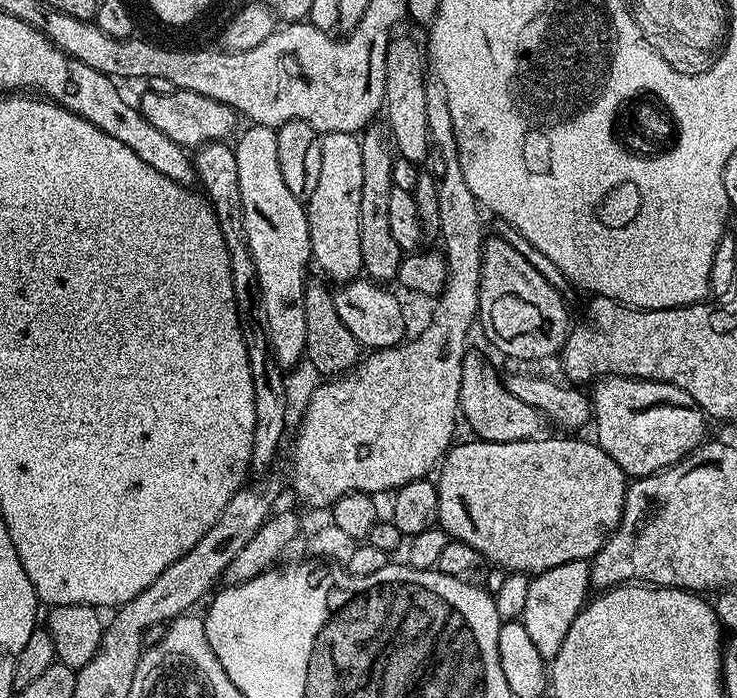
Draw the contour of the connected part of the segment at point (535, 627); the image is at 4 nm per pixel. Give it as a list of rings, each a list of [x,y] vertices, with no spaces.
[[[586,560],[562,562],[562,566],[537,572],[531,577],[522,623],[526,626],[538,654],[542,654],[545,661],[551,662],[558,654],[558,650],[562,650],[566,630],[570,630],[574,618],[578,618],[589,599],[591,582],[592,570],[589,561]]]

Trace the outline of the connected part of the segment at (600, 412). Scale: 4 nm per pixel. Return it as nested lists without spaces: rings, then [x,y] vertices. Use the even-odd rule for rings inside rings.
[[[601,376],[590,388],[592,415],[596,424],[595,443],[629,478],[650,476],[654,472],[663,472],[665,468],[684,460],[695,448],[705,443],[709,421],[704,411],[682,390],[673,384],[657,380],[635,380],[633,376]]]

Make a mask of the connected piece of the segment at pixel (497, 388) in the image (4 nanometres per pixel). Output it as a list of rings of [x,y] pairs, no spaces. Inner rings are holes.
[[[469,350],[462,362],[462,386],[460,387],[460,416],[473,428],[475,435],[490,442],[518,442],[539,437],[546,425],[543,412],[526,406],[514,394],[510,394],[507,383],[495,367],[484,358],[483,354]]]

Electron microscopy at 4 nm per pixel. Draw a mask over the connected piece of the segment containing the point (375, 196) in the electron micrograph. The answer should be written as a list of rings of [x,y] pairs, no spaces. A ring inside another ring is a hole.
[[[372,126],[363,133],[362,146],[362,202],[358,206],[358,238],[362,238],[362,272],[373,282],[390,282],[396,280],[400,269],[402,253],[398,242],[394,242],[394,233],[390,230],[390,190],[392,189],[392,161],[394,148],[383,127]]]

